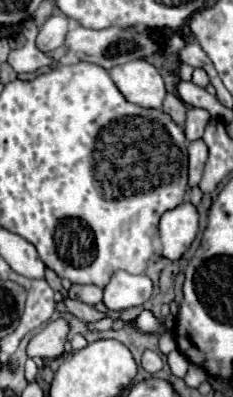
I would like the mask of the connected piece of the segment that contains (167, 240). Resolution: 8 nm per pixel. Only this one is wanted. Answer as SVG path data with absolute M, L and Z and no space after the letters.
M183 202L173 210L167 210L159 220L161 254L169 260L179 260L191 246L199 232L199 214L191 202Z

